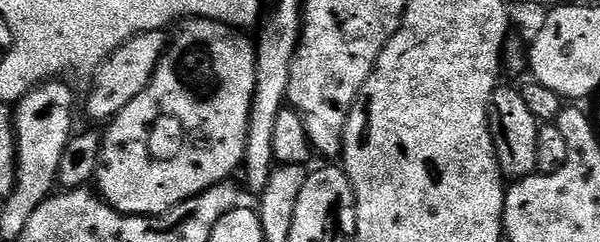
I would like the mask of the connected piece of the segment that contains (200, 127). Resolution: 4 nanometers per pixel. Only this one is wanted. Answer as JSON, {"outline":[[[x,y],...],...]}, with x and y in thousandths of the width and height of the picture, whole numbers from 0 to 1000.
{"outline":[[[320,70],[305,83],[302,99],[288,124],[287,165],[282,174],[277,219],[267,244],[247,360],[207,442],[188,500],[182,504],[173,562],[168,570],[170,632],[165,640],[163,707],[160,719],[162,793],[170,826],[178,831],[197,880],[208,880],[213,897],[265,897],[268,880],[278,880],[287,855],[347,789],[347,773],[365,764],[370,748],[383,748],[388,715],[398,711],[410,645],[410,562],[413,558],[413,492],[417,488],[417,446],[423,421],[423,364],[427,360],[427,186],[417,169],[408,132],[385,120],[382,103],[370,103],[365,87],[348,87],[338,70]]]}

